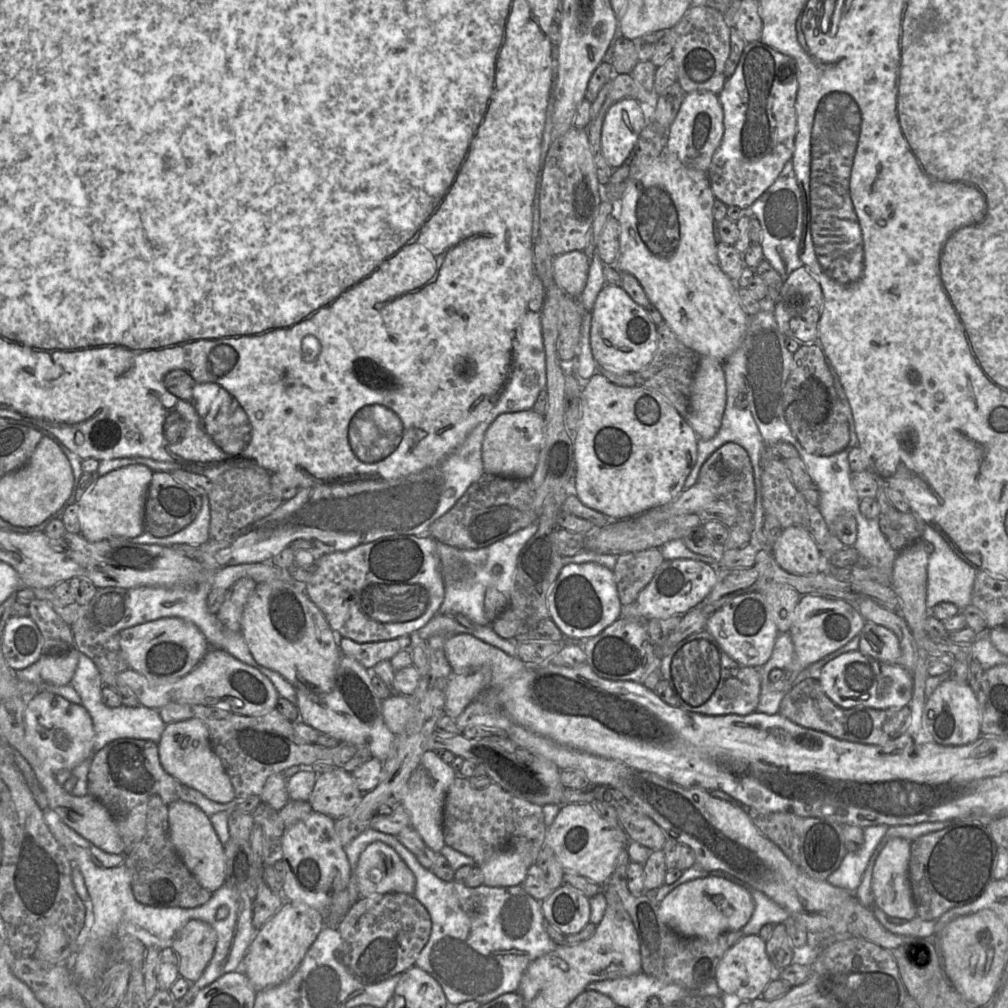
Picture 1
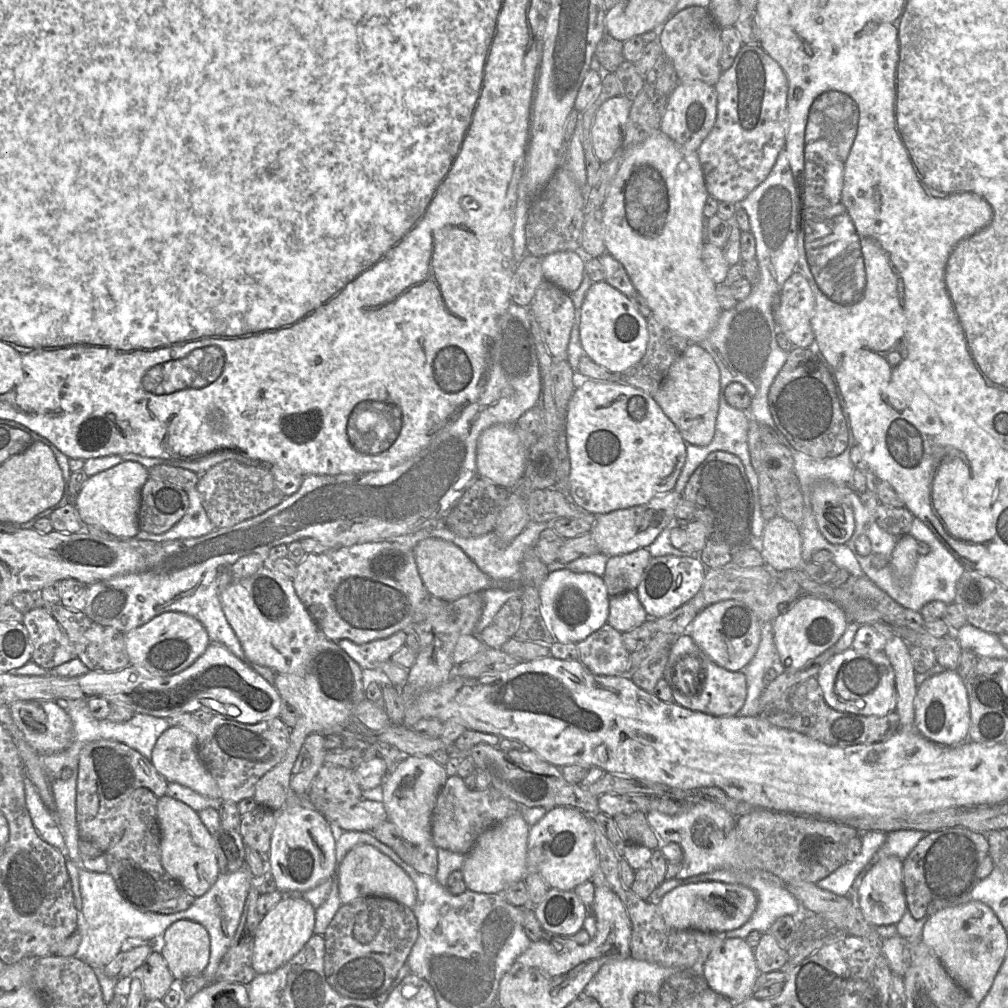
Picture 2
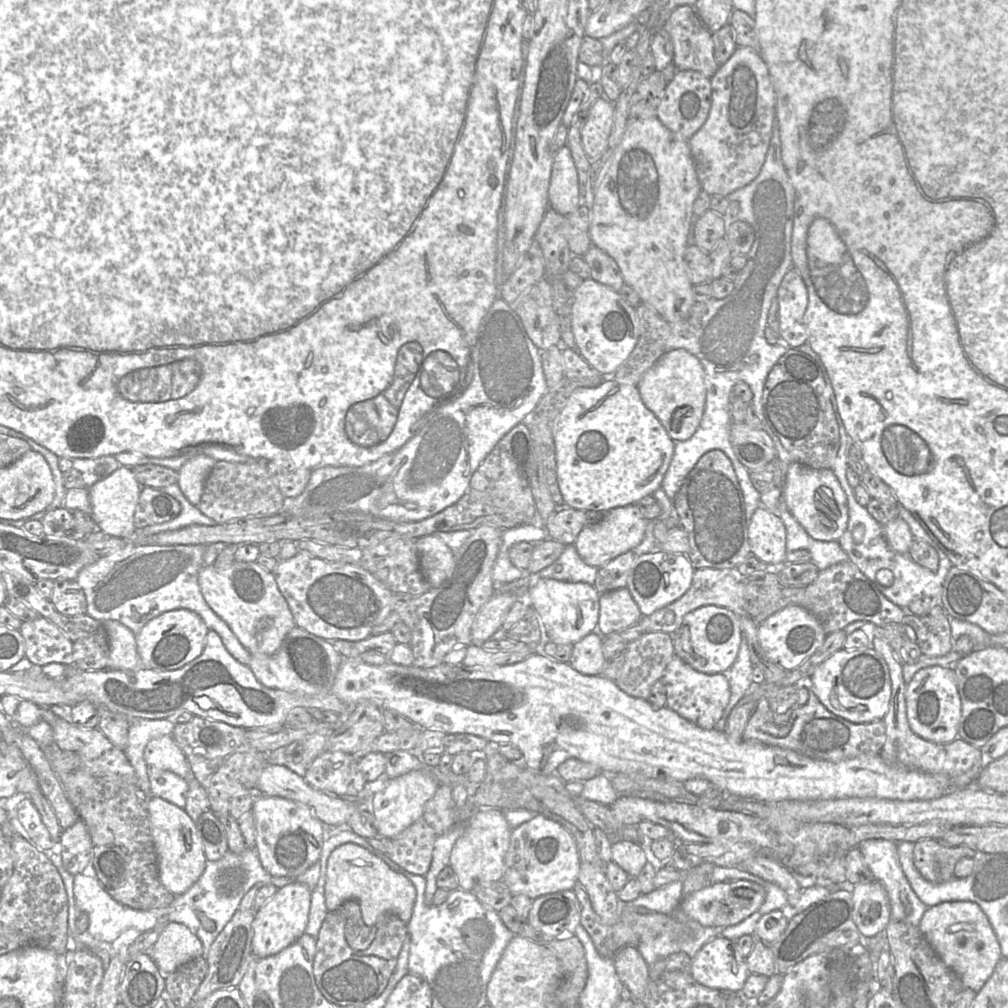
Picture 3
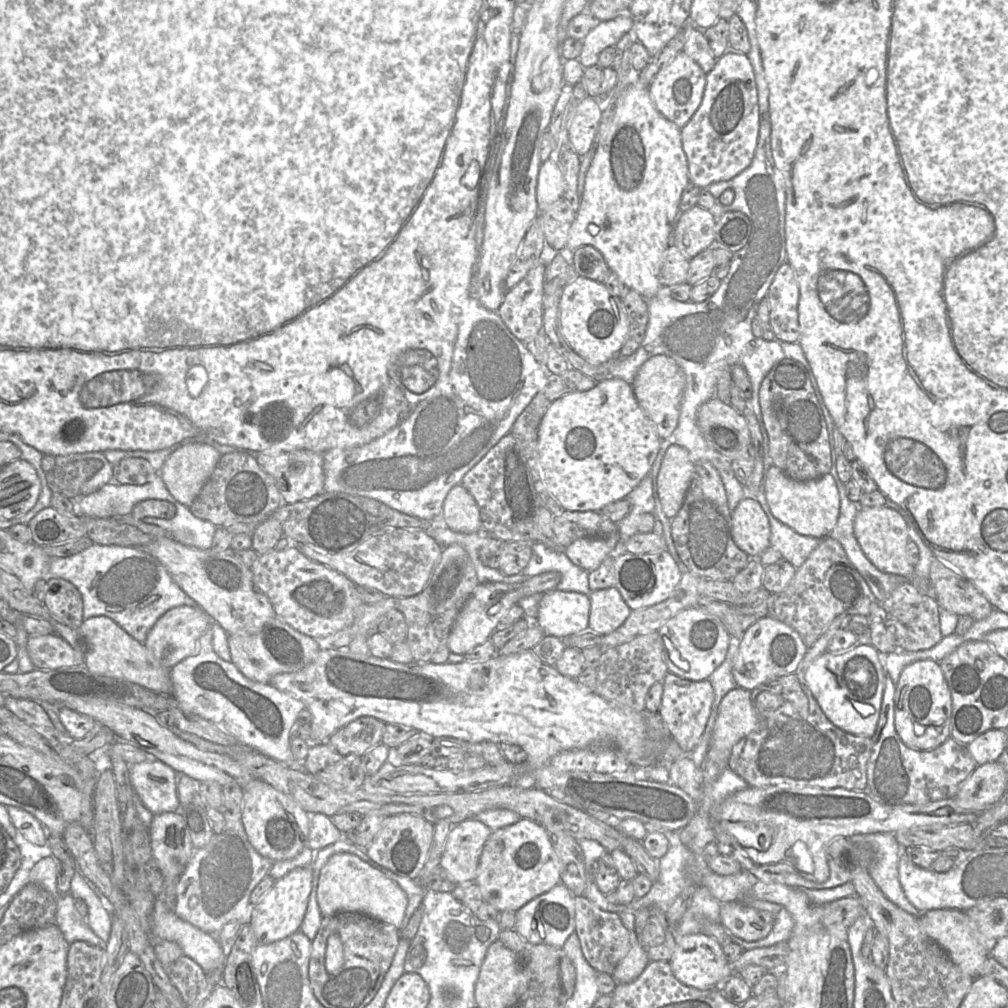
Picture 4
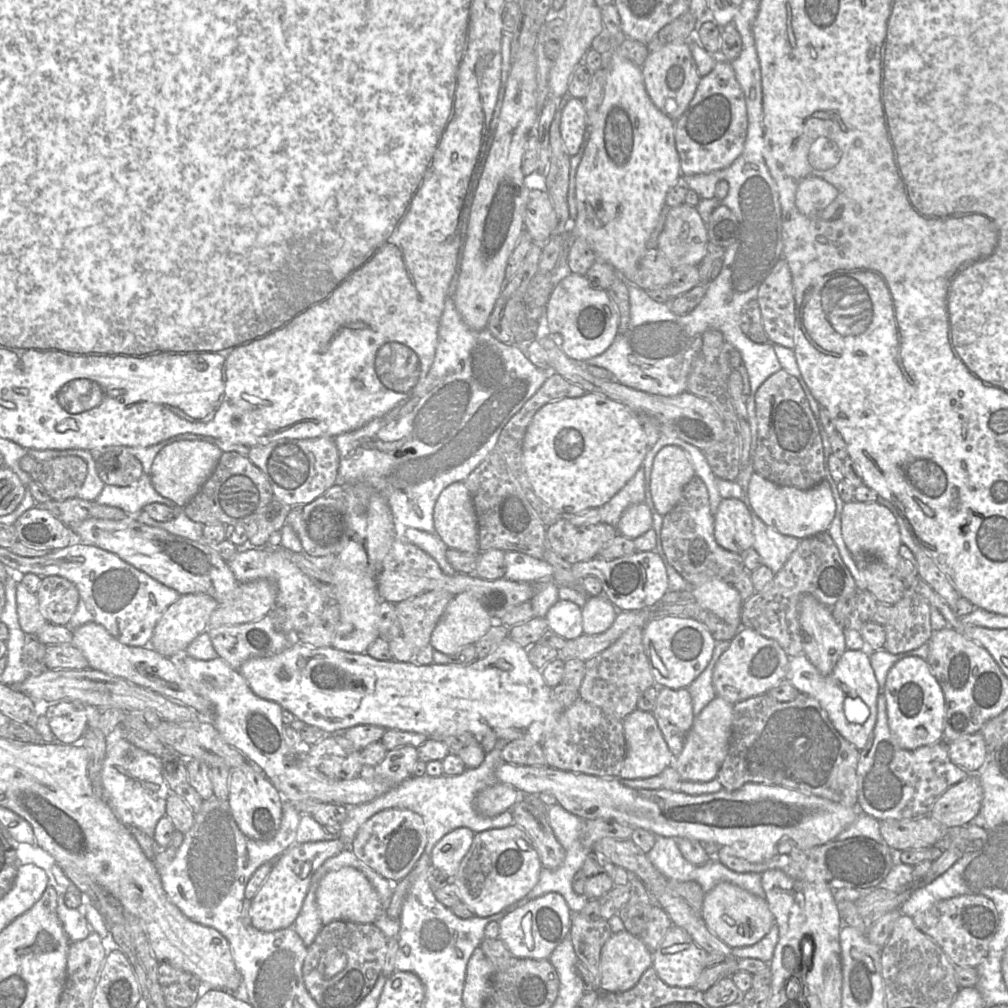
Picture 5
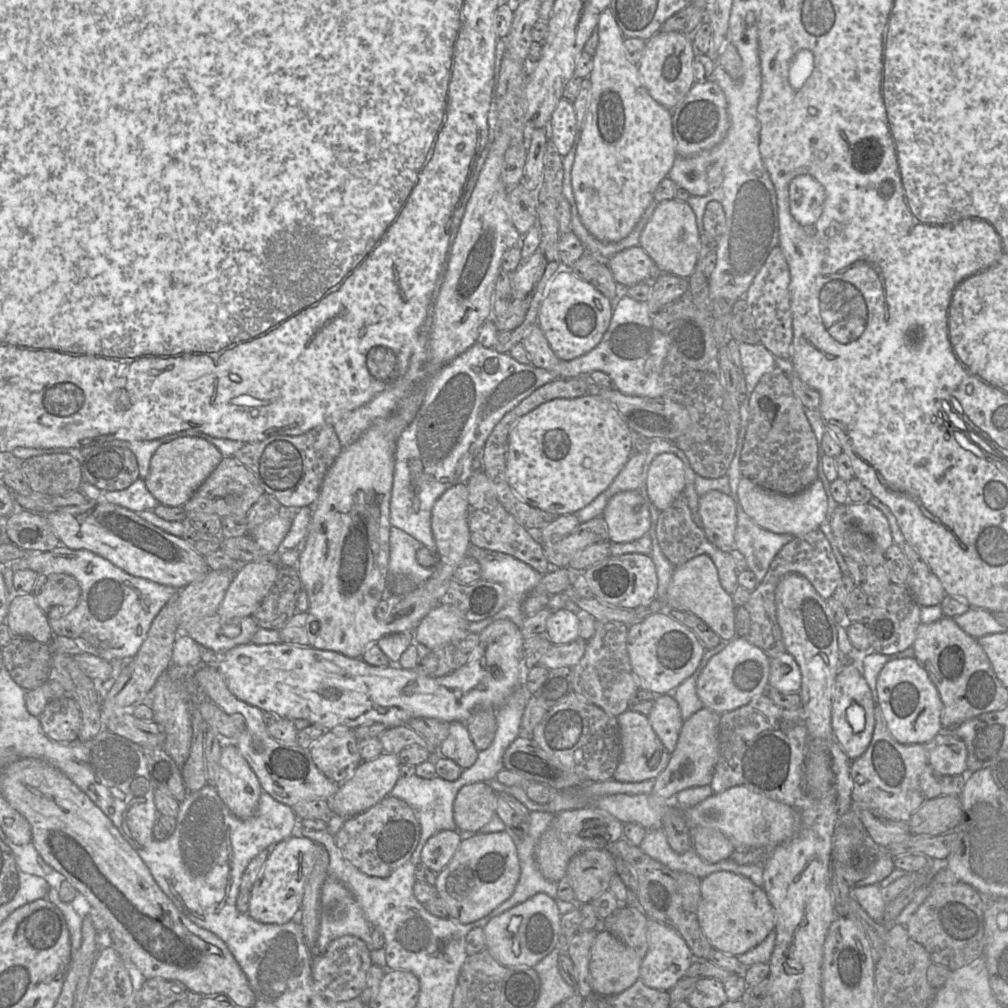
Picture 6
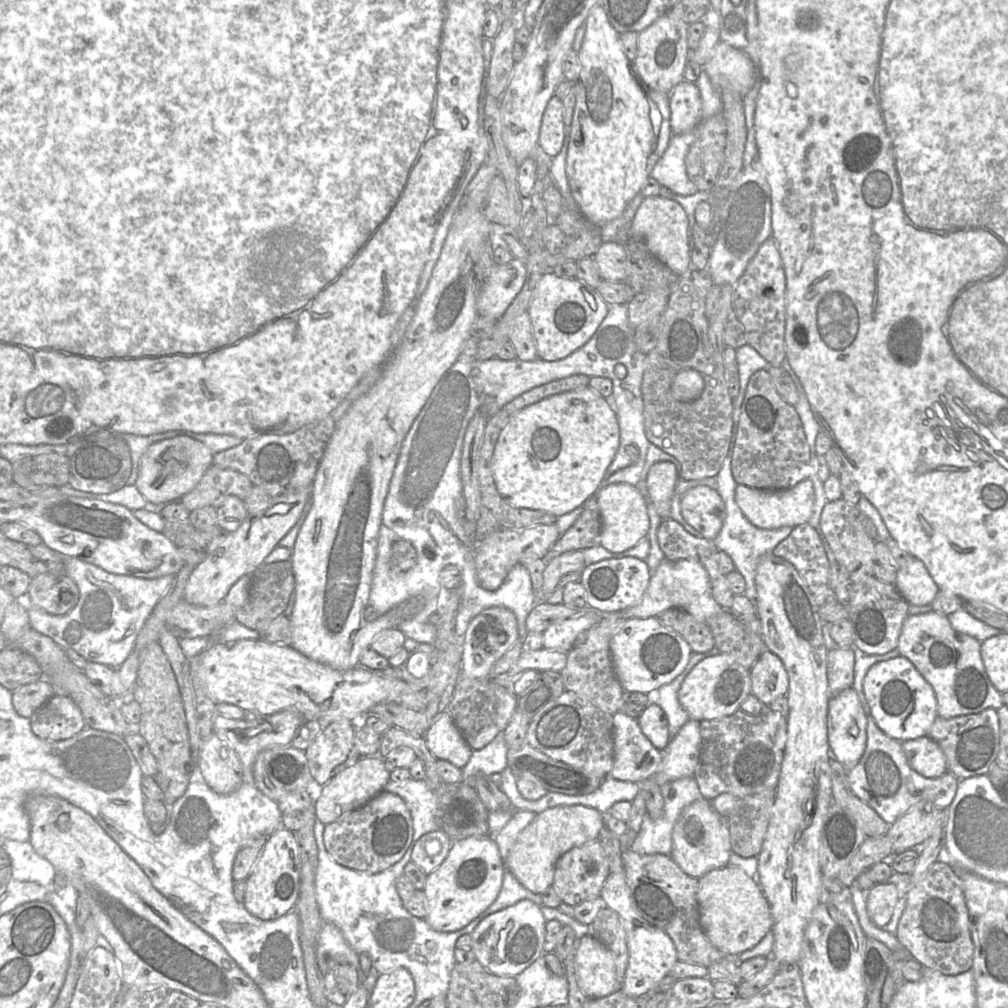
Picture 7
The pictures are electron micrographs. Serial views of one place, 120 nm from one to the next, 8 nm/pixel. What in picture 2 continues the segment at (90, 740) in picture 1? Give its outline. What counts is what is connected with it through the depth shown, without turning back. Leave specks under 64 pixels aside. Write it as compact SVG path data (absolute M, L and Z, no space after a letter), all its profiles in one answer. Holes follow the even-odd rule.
M53 700L15 701L9 705L11 717L27 743L40 755L64 750L72 739L72 721L64 708Z

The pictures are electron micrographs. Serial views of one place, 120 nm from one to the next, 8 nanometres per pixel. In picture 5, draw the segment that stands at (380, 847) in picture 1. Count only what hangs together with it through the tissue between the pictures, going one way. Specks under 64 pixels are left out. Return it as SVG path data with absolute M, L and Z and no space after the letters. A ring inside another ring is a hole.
M342 867L325 874L316 889L316 903L323 926L335 920L373 923L382 912L377 892L366 876L353 867Z

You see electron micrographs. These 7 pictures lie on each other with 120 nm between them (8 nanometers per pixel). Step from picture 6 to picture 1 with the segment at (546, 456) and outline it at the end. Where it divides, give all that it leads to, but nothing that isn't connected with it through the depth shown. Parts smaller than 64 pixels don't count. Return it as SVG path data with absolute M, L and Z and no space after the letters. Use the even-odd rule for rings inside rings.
M602 374L593 375L581 391L581 416L573 440L575 458L573 494L587 507L616 520L638 516L648 510L663 507L675 499L684 490L684 482L693 469L698 456L699 438L697 434L689 425L686 416L679 413L665 396L654 389L642 386L614 384Z

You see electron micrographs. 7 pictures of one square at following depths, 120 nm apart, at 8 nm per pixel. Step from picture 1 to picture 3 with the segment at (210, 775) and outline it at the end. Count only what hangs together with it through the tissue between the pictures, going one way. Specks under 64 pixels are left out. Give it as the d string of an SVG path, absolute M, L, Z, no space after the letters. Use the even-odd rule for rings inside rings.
M170 735L151 739L144 749L144 760L150 768L173 772L185 780L192 777L183 751Z

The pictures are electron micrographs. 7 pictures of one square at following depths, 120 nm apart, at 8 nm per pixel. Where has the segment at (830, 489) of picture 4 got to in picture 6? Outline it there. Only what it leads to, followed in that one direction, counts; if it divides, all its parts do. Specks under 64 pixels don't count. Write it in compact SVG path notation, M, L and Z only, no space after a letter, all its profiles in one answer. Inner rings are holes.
M742 477L737 489L739 503L744 512L758 526L778 534L797 536L818 529L825 519L828 499L821 480L816 479L802 492L795 495L783 495L768 491L751 480Z

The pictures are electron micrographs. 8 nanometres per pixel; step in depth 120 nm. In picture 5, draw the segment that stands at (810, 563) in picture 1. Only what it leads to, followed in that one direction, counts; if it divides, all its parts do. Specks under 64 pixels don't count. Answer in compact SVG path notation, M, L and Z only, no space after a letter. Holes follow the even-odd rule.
M722 498L713 518L714 537L719 546L739 554L752 548L751 510L740 499Z

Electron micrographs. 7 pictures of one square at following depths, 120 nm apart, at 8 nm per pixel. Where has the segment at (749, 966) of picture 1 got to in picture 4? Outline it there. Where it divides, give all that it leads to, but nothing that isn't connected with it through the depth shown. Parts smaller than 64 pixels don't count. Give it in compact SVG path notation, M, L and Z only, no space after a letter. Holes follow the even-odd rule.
M704 933L676 936L676 947L670 958L669 965L674 976L683 984L706 990L722 985L733 973L726 959L723 946L714 938Z

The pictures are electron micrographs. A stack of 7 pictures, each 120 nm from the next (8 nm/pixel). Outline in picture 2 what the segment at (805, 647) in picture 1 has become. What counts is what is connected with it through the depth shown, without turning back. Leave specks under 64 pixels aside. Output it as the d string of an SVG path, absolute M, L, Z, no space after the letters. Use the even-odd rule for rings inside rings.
M804 596L786 607L771 624L779 662L784 670L794 670L833 646L844 634L849 620L844 609L831 599Z

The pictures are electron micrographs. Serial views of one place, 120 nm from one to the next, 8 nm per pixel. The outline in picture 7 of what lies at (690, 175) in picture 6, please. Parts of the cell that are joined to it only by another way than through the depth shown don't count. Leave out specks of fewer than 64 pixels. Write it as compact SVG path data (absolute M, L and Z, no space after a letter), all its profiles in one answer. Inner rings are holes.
M695 131L672 134L665 152L650 172L651 178L677 195L688 196L698 191L689 179L685 165L685 156L695 138Z

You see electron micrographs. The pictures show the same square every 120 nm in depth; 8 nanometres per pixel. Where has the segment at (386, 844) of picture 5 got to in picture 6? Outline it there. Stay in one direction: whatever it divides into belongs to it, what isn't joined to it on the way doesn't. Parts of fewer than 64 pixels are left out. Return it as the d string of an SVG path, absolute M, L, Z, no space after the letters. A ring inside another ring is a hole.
M387 795L367 810L347 818L334 835L334 841L342 856L362 873L386 878L410 858L419 835L420 825L411 807Z

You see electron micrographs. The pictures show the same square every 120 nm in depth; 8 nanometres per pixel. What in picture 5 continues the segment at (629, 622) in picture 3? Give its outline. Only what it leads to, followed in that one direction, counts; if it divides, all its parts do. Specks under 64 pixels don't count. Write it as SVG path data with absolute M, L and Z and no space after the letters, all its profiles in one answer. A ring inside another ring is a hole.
M603 594L588 596L582 609L583 634L595 635L608 630L616 620L618 609Z

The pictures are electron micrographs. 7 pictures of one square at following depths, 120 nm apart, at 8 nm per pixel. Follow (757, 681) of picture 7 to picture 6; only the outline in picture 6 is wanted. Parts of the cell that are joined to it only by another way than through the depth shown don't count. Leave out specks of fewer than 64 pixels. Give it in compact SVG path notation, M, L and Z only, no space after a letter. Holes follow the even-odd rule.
M784 652L770 658L768 688L782 693L798 693L801 680L800 668L792 655Z

